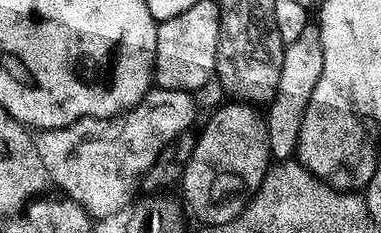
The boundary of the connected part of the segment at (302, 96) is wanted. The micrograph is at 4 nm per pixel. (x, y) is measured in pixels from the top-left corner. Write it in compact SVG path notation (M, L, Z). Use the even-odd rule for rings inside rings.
M308 22L301 35L284 47L281 58L281 78L275 87L275 97L265 108L269 150L276 161L290 160L296 155L301 118L305 118L305 106L309 106L309 98L313 98L313 89L321 79L321 65L324 63L325 50L321 50L318 23Z

